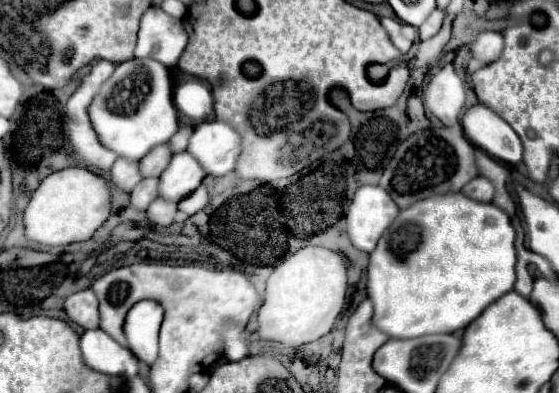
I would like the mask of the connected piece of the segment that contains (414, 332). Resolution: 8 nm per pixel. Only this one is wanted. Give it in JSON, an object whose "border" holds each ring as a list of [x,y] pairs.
{"border":[[[447,192],[419,200],[411,208],[401,210],[371,252],[367,294],[375,304],[375,324],[391,338],[417,338],[463,330],[489,304],[513,290],[515,262],[515,228],[511,218],[493,202],[477,202],[463,192]]]}

